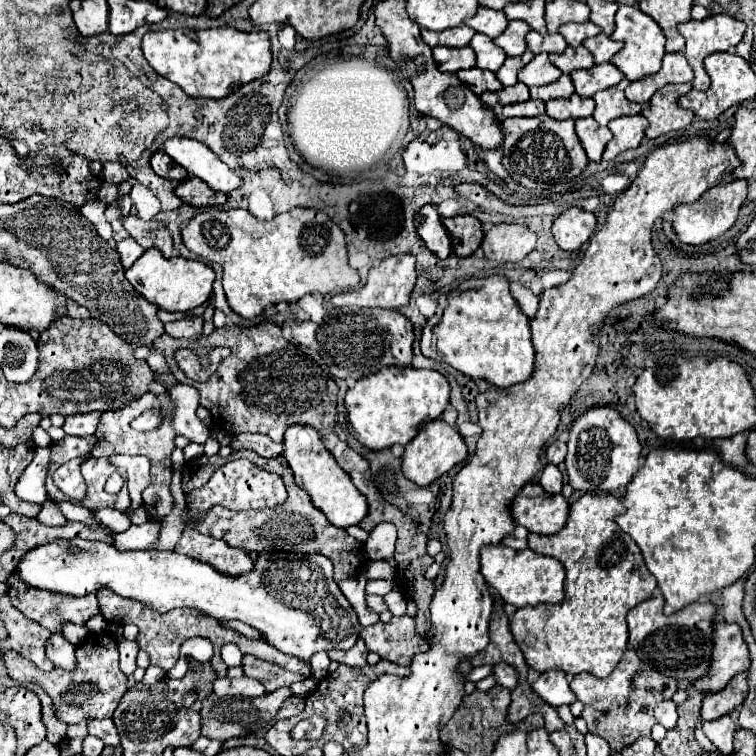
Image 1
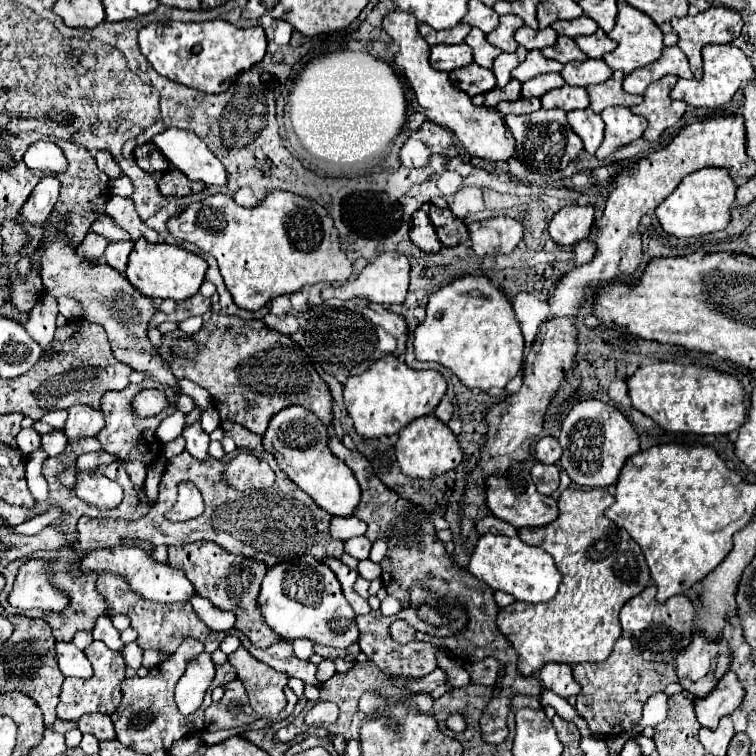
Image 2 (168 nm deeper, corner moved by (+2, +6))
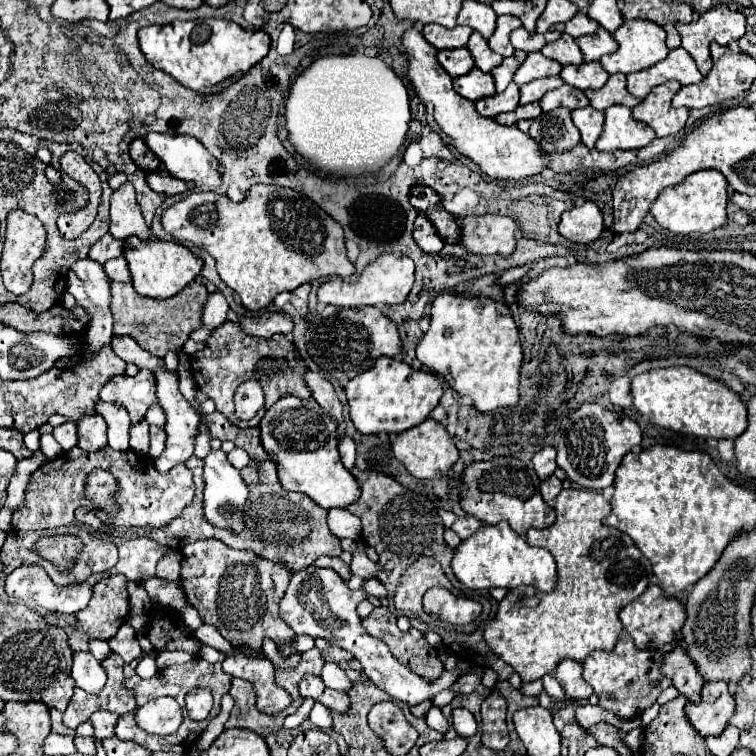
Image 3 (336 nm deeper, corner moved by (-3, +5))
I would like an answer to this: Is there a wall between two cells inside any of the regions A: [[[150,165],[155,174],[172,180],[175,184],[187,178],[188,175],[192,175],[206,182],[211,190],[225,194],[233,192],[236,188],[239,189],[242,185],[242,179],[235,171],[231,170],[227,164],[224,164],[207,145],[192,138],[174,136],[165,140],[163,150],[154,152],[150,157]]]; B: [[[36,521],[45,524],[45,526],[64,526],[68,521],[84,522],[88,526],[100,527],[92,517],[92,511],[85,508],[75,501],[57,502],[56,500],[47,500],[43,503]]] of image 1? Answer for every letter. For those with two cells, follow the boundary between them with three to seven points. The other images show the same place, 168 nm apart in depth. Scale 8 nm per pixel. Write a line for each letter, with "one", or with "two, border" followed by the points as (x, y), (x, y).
A: two, border (161, 151), (164, 151), (188, 174)
B: two, border (50, 500), (58, 510), (67, 521)

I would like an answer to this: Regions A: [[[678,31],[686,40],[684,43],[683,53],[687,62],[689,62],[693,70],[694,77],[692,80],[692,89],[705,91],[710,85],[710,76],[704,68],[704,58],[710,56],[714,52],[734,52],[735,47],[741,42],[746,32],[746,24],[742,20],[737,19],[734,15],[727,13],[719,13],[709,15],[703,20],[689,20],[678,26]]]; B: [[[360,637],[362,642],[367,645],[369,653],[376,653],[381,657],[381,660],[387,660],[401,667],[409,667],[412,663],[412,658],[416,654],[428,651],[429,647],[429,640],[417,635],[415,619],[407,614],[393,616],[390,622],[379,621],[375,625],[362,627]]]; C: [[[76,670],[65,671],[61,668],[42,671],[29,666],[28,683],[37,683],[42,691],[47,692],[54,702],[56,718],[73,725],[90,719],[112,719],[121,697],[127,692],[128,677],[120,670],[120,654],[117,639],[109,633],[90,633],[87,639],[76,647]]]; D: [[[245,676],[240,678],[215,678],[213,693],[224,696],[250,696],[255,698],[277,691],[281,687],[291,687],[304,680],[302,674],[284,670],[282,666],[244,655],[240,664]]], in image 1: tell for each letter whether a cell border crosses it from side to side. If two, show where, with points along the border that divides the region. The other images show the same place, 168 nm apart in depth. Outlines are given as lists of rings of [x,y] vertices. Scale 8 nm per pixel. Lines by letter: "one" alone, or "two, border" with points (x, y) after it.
A: one
B: one
C: one
D: two, border (245, 676), (255, 678), (264, 687), (266, 693)

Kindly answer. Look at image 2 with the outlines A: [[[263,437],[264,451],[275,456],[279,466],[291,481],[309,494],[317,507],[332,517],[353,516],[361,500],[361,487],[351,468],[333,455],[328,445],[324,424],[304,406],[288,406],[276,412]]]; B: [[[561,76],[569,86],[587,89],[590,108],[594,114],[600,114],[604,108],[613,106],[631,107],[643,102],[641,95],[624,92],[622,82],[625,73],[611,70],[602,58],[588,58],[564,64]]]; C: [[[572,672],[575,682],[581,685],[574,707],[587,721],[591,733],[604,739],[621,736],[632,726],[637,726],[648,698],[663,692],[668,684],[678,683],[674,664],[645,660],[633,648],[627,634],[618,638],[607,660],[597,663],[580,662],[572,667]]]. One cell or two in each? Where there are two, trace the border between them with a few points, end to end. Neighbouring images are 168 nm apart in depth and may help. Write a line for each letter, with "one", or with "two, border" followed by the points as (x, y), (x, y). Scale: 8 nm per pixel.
A: one
B: two, border (614, 70), (607, 79), (585, 87)
C: one

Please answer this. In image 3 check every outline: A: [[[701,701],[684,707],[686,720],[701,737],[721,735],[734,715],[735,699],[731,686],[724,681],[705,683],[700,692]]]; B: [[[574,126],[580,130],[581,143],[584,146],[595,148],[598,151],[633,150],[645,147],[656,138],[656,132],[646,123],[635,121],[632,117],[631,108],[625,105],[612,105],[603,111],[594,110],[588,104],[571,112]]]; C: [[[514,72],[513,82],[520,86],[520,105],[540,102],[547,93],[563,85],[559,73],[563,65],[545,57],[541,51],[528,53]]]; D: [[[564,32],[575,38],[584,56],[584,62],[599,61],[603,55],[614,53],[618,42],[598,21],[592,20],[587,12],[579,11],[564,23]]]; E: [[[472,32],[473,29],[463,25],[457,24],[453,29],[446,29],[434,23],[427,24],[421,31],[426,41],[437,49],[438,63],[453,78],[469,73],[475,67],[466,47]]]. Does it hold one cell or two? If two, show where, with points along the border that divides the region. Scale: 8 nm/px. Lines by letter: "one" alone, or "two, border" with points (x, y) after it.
A: one
B: two, border (603, 112), (603, 126), (601, 133), (595, 141), (595, 147)
C: two, border (558, 76), (543, 76), (520, 86)
D: two, border (601, 26), (590, 34), (575, 38)
E: two, border (465, 46), (442, 48), (437, 51)

